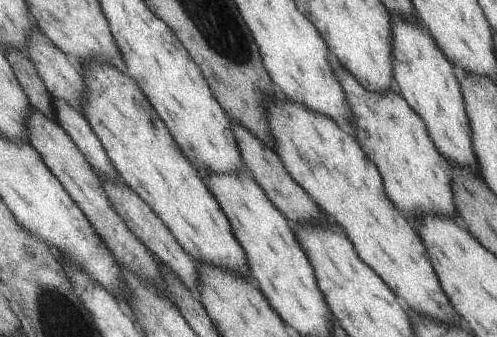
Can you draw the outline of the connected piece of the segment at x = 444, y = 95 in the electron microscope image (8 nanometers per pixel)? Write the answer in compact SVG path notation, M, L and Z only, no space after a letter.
M392 16L391 61L393 77L398 84L398 92L425 122L429 137L438 152L450 161L470 169L479 176L477 158L471 141L471 128L467 117L463 94L455 75L455 65L438 48L434 39L420 22Z

